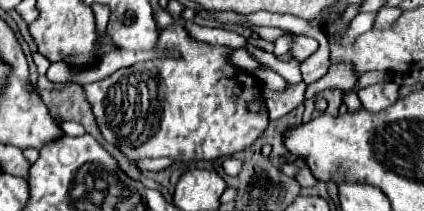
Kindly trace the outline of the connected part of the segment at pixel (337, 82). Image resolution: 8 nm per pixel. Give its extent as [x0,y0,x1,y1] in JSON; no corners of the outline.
[315,64,357,94]

